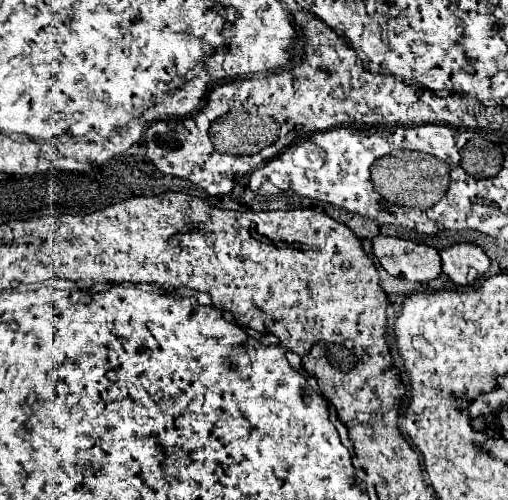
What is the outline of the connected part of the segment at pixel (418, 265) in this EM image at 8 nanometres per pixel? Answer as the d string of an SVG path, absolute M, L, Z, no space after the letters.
M375 236L373 238L373 256L379 260L379 264L393 276L403 276L411 282L429 282L439 278L441 274L441 256L435 248L417 244L413 240L403 240L395 236Z

